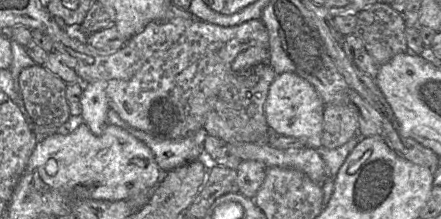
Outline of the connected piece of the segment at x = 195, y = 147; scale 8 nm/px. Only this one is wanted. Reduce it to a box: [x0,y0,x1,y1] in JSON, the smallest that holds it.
[107,110,205,172]

